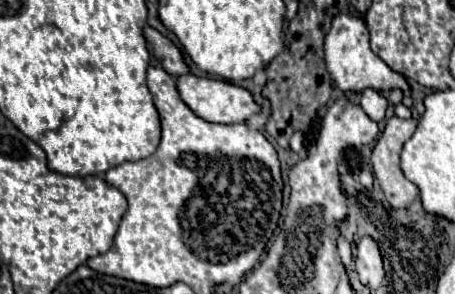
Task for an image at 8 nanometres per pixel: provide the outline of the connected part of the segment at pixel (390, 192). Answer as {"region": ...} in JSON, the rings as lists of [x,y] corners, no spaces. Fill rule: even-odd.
{"region":[[[393,116],[387,120],[385,130],[373,148],[373,156],[371,156],[373,174],[379,186],[383,188],[387,202],[393,208],[407,208],[419,196],[417,186],[409,182],[399,168],[399,152],[405,140],[413,136],[415,128],[417,128],[417,120],[413,118],[403,120]]]}

